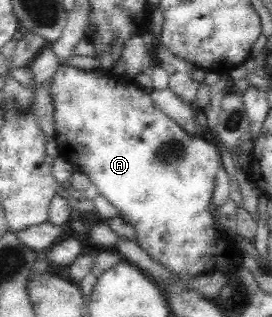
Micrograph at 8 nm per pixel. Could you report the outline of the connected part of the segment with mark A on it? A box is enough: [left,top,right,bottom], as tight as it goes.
[50,64,242,281]

